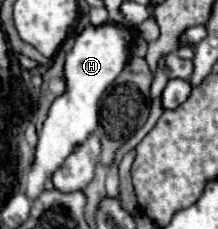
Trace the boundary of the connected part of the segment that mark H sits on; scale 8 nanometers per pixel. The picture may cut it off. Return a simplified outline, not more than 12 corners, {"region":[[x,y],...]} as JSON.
{"region":[[86,26],[38,132],[26,196],[96,130],[134,32]]}

